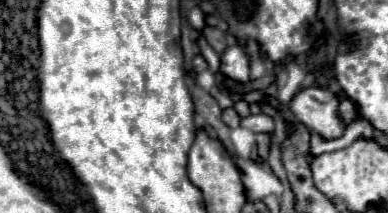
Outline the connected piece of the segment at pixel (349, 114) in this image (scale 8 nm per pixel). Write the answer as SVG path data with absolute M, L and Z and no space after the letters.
M339 98L339 116L343 116L343 120L347 120L347 124L357 120L357 108L355 108L353 100Z

